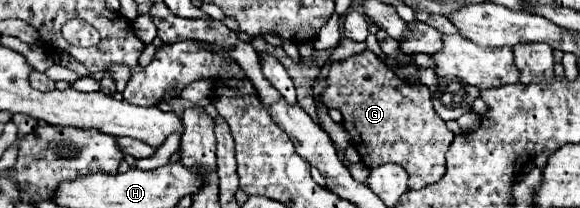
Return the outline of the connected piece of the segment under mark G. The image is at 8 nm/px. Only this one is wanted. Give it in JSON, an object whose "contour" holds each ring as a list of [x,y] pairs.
{"contour":[[[369,49],[345,61],[333,61],[327,83],[329,87],[321,97],[323,105],[341,111],[343,127],[367,167],[385,163],[401,165],[409,173],[409,189],[437,183],[445,175],[445,153],[455,135],[433,111],[431,95],[425,85],[399,79]]]}

